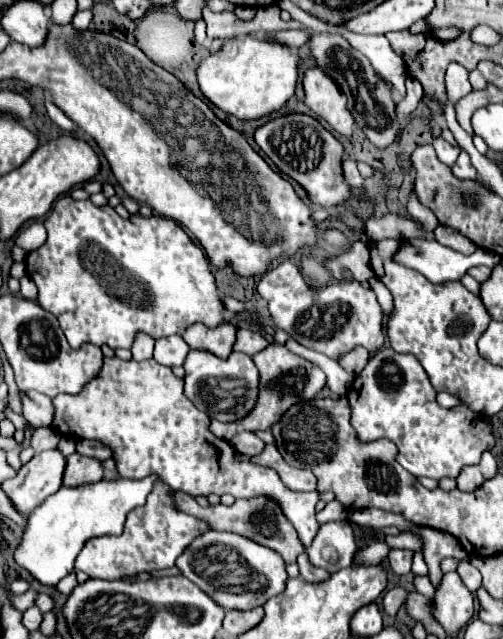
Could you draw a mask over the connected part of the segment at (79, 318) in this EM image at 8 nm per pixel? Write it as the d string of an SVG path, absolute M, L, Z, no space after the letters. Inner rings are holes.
M67 194L57 198L49 216L45 218L45 228L47 228L47 242L29 252L27 254L27 274L29 278L37 284L39 288L39 296L37 296L37 302L41 304L41 308L49 310L61 324L65 336L67 336L67 342L73 346L73 348L79 348L81 344L97 344L99 348L105 344L109 346L111 350L117 350L117 348L131 348L137 334L143 332L143 334L149 334L151 338L159 340L159 338L167 338L167 336L173 336L173 334L179 334L179 328L183 324L191 326L191 324L205 324L209 328L217 328L221 322L225 322L223 318L223 298L219 296L217 292L217 286L215 286L215 278L209 270L209 260L207 256L203 254L203 250L189 238L189 234L181 228L179 222L175 222L173 218L167 218L167 216L159 216L159 214L153 214L149 218L143 218L139 214L133 214L129 218L121 218L111 206L93 206L89 200L73 200L69 198Z

